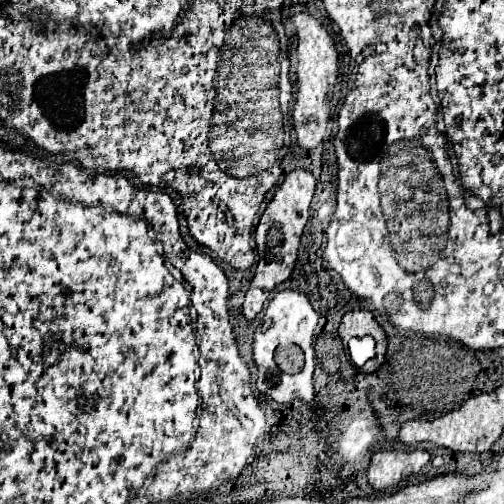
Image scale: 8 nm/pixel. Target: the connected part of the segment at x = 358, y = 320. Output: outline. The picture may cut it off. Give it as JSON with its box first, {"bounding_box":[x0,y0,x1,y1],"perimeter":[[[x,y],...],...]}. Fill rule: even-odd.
{"bounding_box":[339,310,387,372],"perimeter":[[[369,310],[347,312],[339,324],[339,336],[341,336],[343,344],[347,344],[349,338],[353,338],[353,336],[371,336],[375,340],[375,358],[367,360],[361,370],[375,372],[381,366],[385,350],[387,350],[387,336],[385,336],[385,330],[375,322],[375,318]]]}

